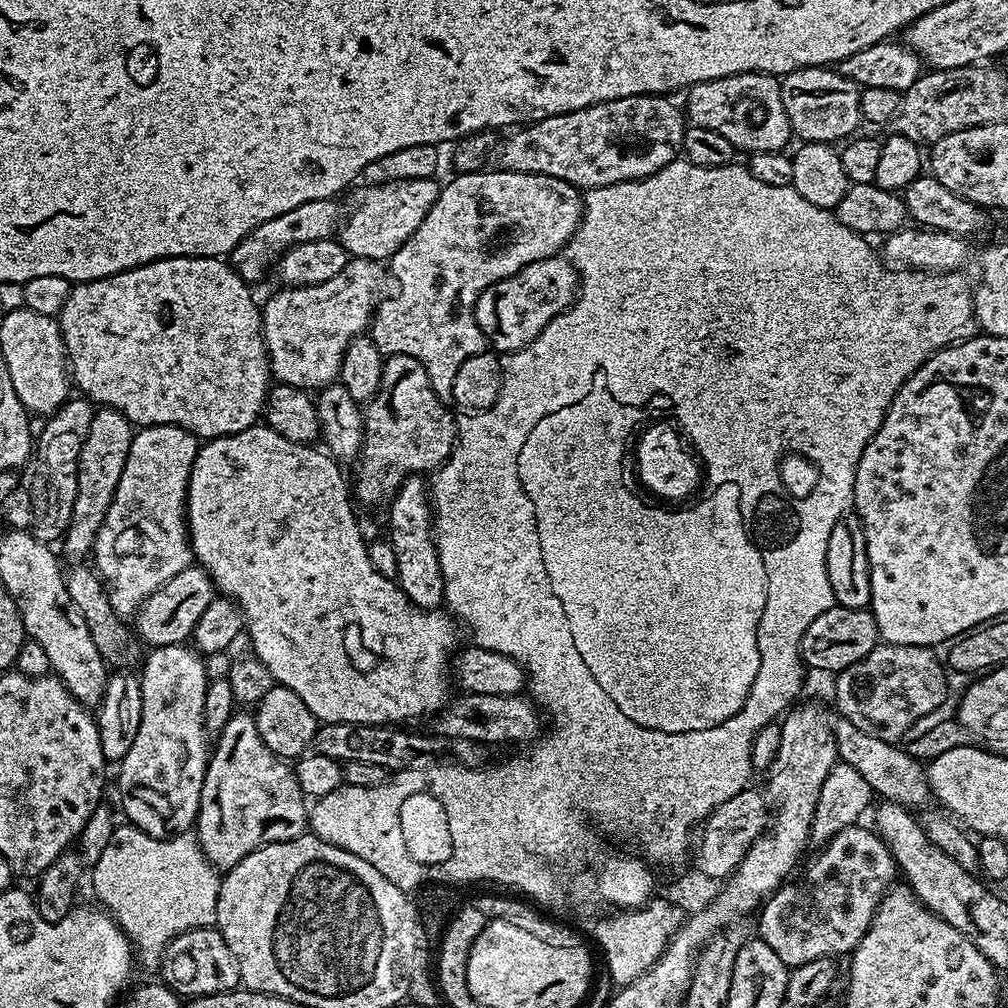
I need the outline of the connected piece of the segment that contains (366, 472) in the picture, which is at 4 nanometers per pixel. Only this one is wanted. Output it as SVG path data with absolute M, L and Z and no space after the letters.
M389 356L385 359L382 366L382 382L378 386L378 390L374 394L374 398L369 400L364 408L364 443L360 445L360 454L358 457L358 465L360 469L356 472L356 484L354 480L354 496L357 501L360 500L364 504L380 504L391 501L396 491L402 486L404 480L417 474L428 474L437 468L441 468L448 461L448 455L452 453L452 447L456 445L456 421L457 417L452 416L452 412L447 408L445 401L432 389L432 383L428 377L428 372L414 358L409 356Z

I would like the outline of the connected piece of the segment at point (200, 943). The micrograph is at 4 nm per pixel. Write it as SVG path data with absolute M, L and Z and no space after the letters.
M195 928L172 939L164 948L161 960L161 979L168 983L177 995L184 998L209 996L235 991L241 985L240 967L233 951L226 946L219 929Z

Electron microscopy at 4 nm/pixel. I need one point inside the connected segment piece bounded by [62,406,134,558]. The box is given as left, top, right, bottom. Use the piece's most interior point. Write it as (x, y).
(103, 454)

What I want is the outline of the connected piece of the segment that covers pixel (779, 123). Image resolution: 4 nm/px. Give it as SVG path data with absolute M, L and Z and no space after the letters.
M743 72L730 74L726 78L714 78L710 82L698 82L687 89L683 111L689 125L706 130L714 130L727 138L741 153L753 152L783 152L789 146L788 139L793 139L794 133L790 126L790 118L786 118L786 106L782 106L782 90L780 80L767 72Z

